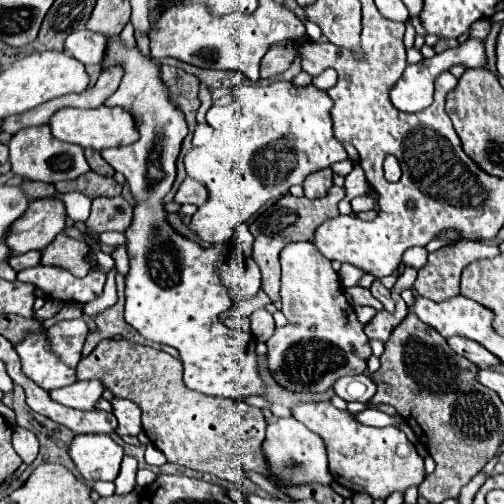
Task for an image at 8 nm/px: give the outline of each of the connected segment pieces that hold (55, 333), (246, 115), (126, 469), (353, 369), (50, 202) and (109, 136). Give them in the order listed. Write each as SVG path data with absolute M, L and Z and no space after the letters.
M82 319L58 321L50 329L46 329L46 333L50 349L56 351L60 361L74 369L82 357L82 345L88 335L88 325Z
M274 81L268 87L236 85L230 89L230 93L234 95L234 133L224 135L224 139L218 143L192 147L184 157L188 177L200 181L208 189L208 199L192 215L190 229L206 243L226 243L226 250L231 248L236 225L248 221L268 199L284 197L292 185L302 185L306 175L316 173L318 169L328 169L348 157L332 131L332 99L326 91L314 87L312 83L306 87L296 87L288 81Z
M124 457L122 467L120 467L120 473L118 473L116 481L114 481L118 491L130 491L130 489L136 485L136 483L134 483L136 469L138 469L138 463L134 461L134 457Z
M312 243L286 245L280 253L280 263L282 263L282 289L280 289L282 313L286 315L288 323L284 327L278 327L274 335L266 341L268 345L266 361L274 381L288 391L326 393L328 389L334 387L334 383L340 377L366 373L368 369L366 361L372 355L372 349L368 345L368 337L364 335L364 325L360 325L352 305L344 297L340 277L332 269L332 263Z
M34 199L32 205L28 205L26 213L20 217L20 221L14 221L4 243L14 255L32 249L40 251L48 247L50 241L66 229L66 217L68 213L60 199Z
M64 107L60 111L54 113L54 117L50 119L50 129L52 135L60 141L66 143L74 143L80 147L92 147L96 151L104 151L110 147L124 147L130 145L138 139L138 131L134 125L134 119L128 111L120 109L120 107L96 107L96 109L74 109L74 107Z

